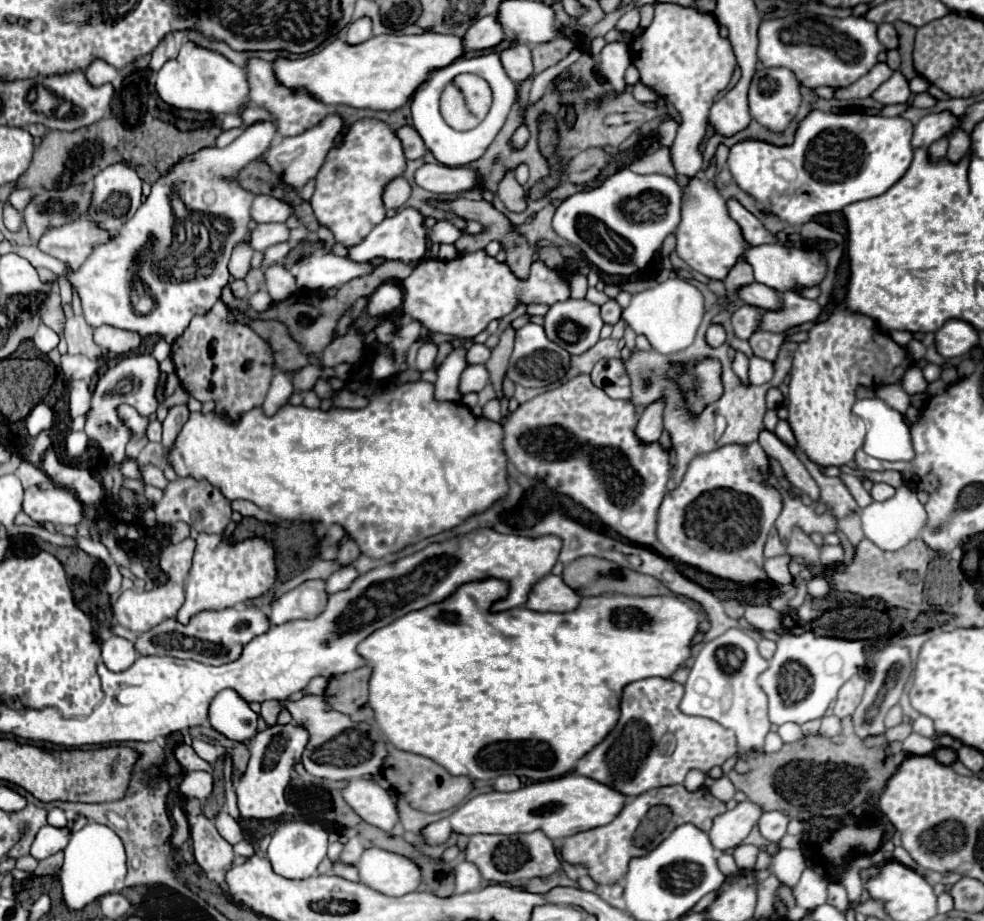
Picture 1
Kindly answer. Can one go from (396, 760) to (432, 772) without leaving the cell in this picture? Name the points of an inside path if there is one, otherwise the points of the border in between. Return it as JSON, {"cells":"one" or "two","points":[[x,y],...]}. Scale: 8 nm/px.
{"cells":"one","points":[[414,773]]}

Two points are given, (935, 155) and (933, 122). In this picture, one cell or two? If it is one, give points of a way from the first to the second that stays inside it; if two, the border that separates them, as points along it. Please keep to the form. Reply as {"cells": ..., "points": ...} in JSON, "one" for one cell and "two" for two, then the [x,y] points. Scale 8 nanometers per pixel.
{"cells":"two","points":[[927,148],[930,147],[930,145],[933,145],[934,141],[938,141],[938,139],[941,139],[945,136],[949,136]]}

